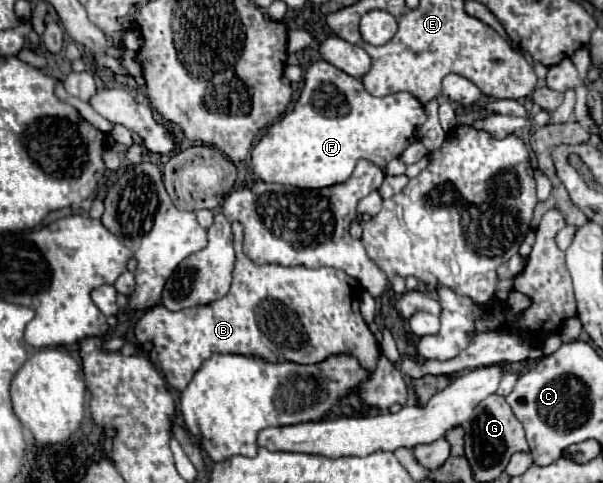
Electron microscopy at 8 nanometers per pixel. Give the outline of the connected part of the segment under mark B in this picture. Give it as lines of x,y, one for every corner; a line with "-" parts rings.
235,221
233,225
233,245
235,245
235,269
231,289
225,297
211,301
207,305
199,305
195,309
169,311
163,305
155,305
143,313
143,317
135,325
137,341
151,341
153,349
149,353
151,361
163,371
167,383
175,391
183,391
193,375
199,371
203,361
207,361
213,353
233,353
245,357
257,357
269,363
299,363
299,365
315,365
333,355
351,355
355,357
363,369
369,373
375,371
377,361
381,357
381,347
373,333
369,331
365,319
359,313
359,297
363,293
359,281
343,273
335,267
307,269
307,267
283,267
283,265
257,265
241,251
243,243
243,227

